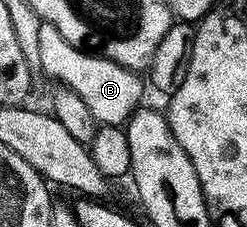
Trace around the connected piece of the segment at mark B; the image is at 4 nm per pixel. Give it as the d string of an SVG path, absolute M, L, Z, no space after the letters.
M42 22L39 29L39 55L41 55L44 74L48 78L51 76L59 80L64 88L77 93L100 124L122 126L142 104L143 83L140 79L142 76L138 72L127 69L113 60L105 60L103 57L96 57L94 54L73 47L72 44L65 42L65 37L61 35L57 27L47 22Z

